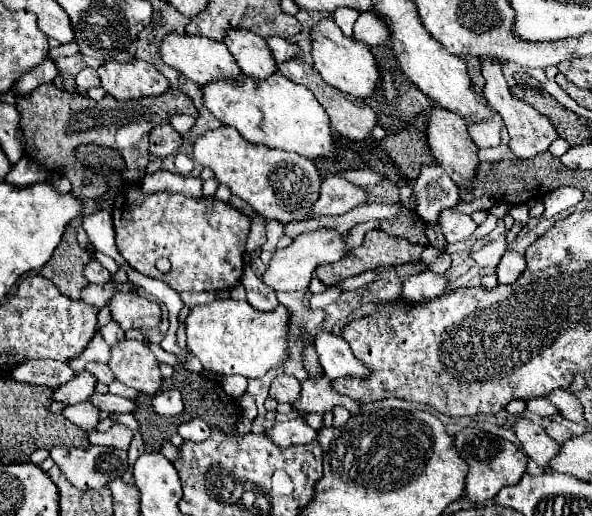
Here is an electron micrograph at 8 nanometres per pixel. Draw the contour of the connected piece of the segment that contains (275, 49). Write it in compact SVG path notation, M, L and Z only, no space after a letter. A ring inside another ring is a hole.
M268 36L266 42L268 42L268 46L270 46L270 50L272 50L272 54L274 54L274 58L278 62L286 62L286 60L296 58L300 54L300 46L294 44L294 42L290 42L290 40L286 40L286 38Z

